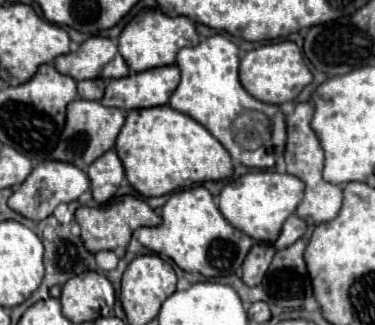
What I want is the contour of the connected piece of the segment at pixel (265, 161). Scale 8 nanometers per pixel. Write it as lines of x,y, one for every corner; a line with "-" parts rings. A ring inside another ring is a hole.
214,35
196,47
184,47
178,53
176,59
178,69
182,71
182,81
174,95
170,97
170,107
190,115
194,121
204,125
222,145
224,149
232,155
232,159
238,159
246,167
254,169
272,169
276,165
276,159
284,155
286,149
286,121
284,113
280,111
278,105
262,103
254,99
240,83
238,79
238,65
240,65
240,51
238,47
224,35
-
242,111
260,111
272,121
272,135
270,141
256,151
242,149
234,141
234,131
232,131
232,121
242,113

